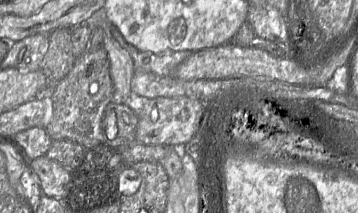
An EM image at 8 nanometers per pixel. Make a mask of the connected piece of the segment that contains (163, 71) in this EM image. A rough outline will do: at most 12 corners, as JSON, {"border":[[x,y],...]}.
{"border":[[110,24],[112,37],[136,69],[170,76],[195,51],[141,51]]}

